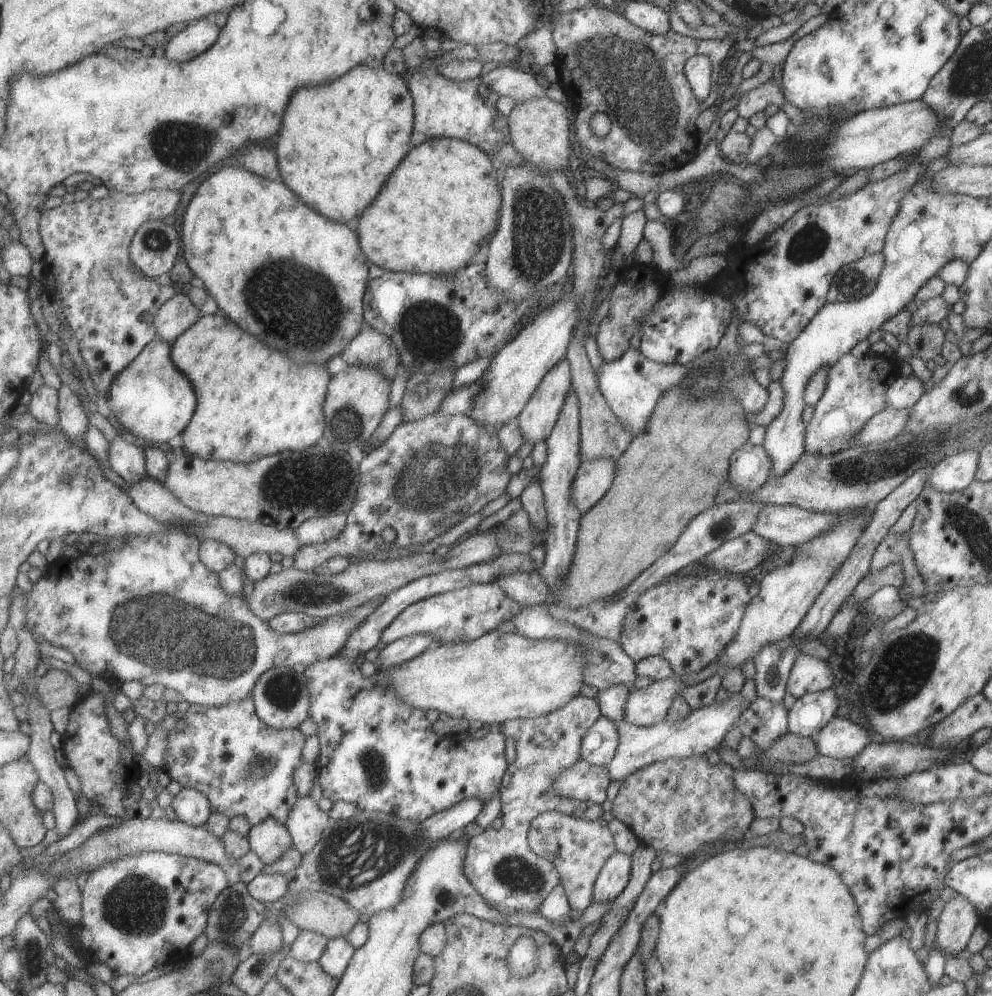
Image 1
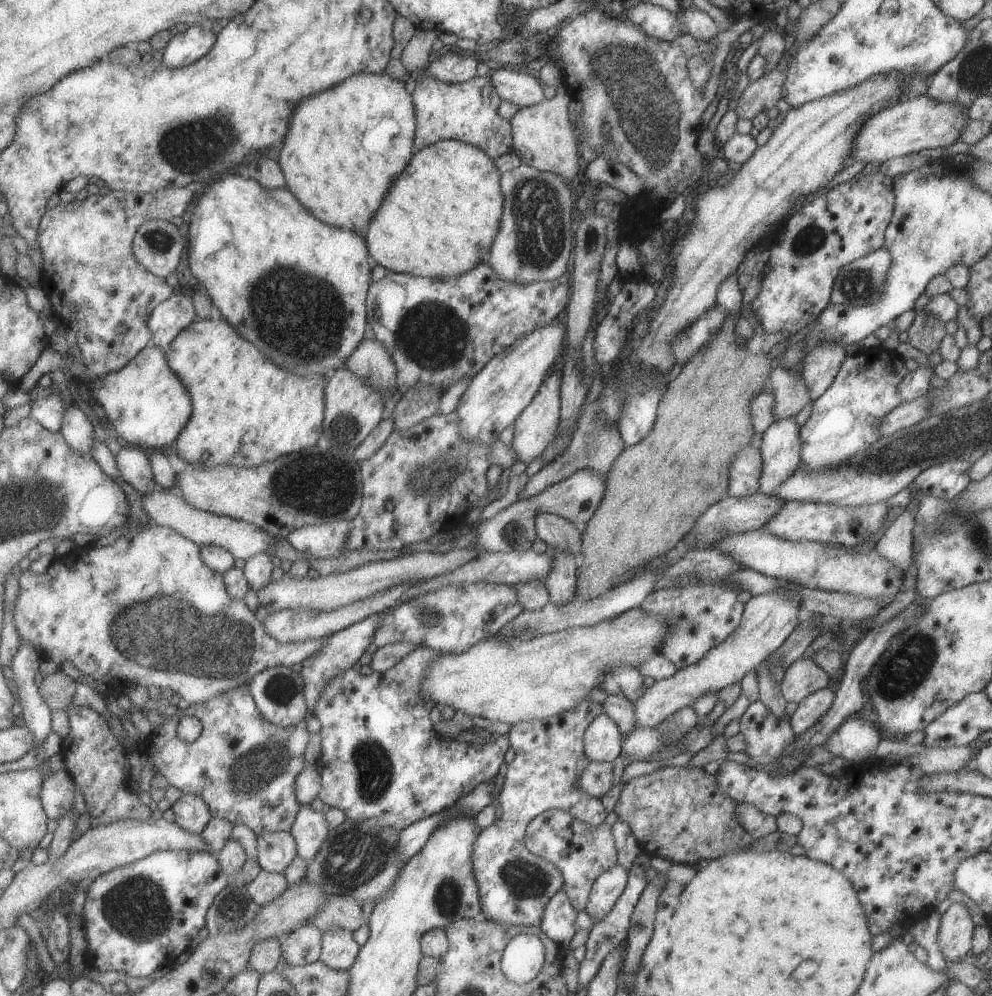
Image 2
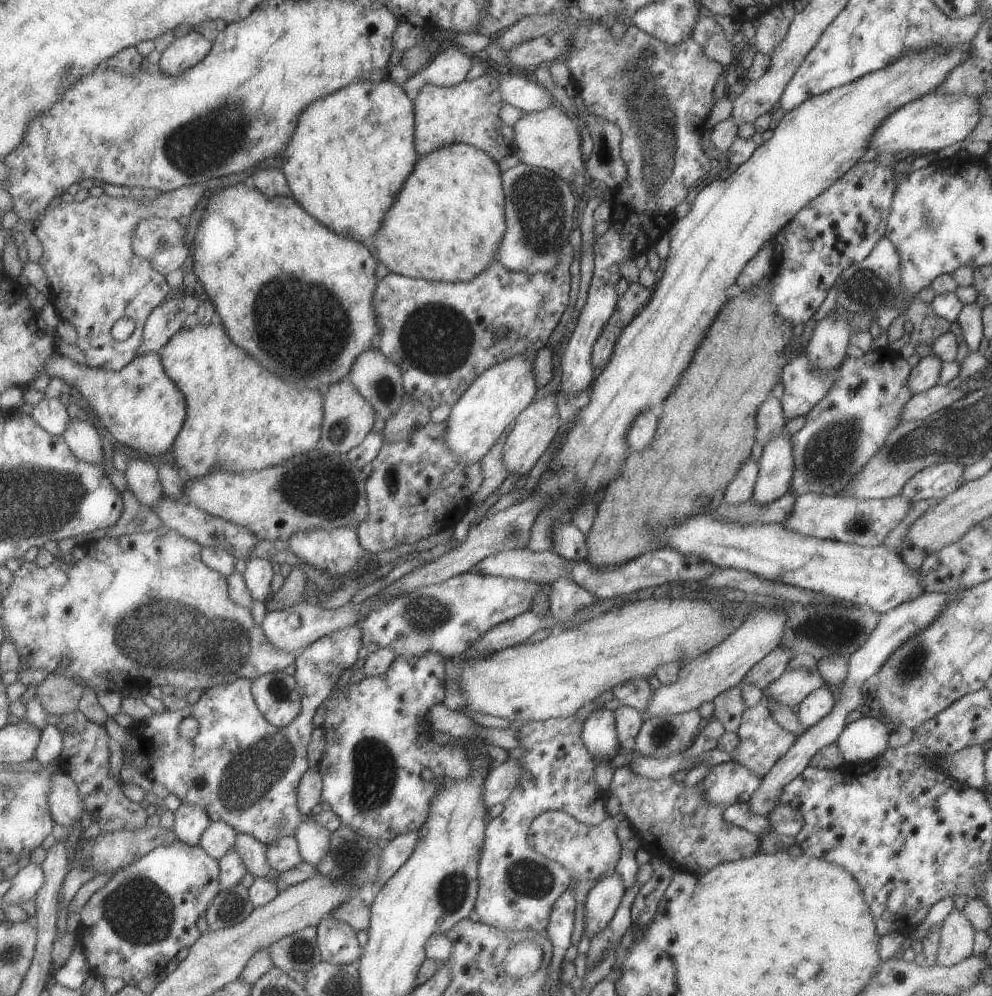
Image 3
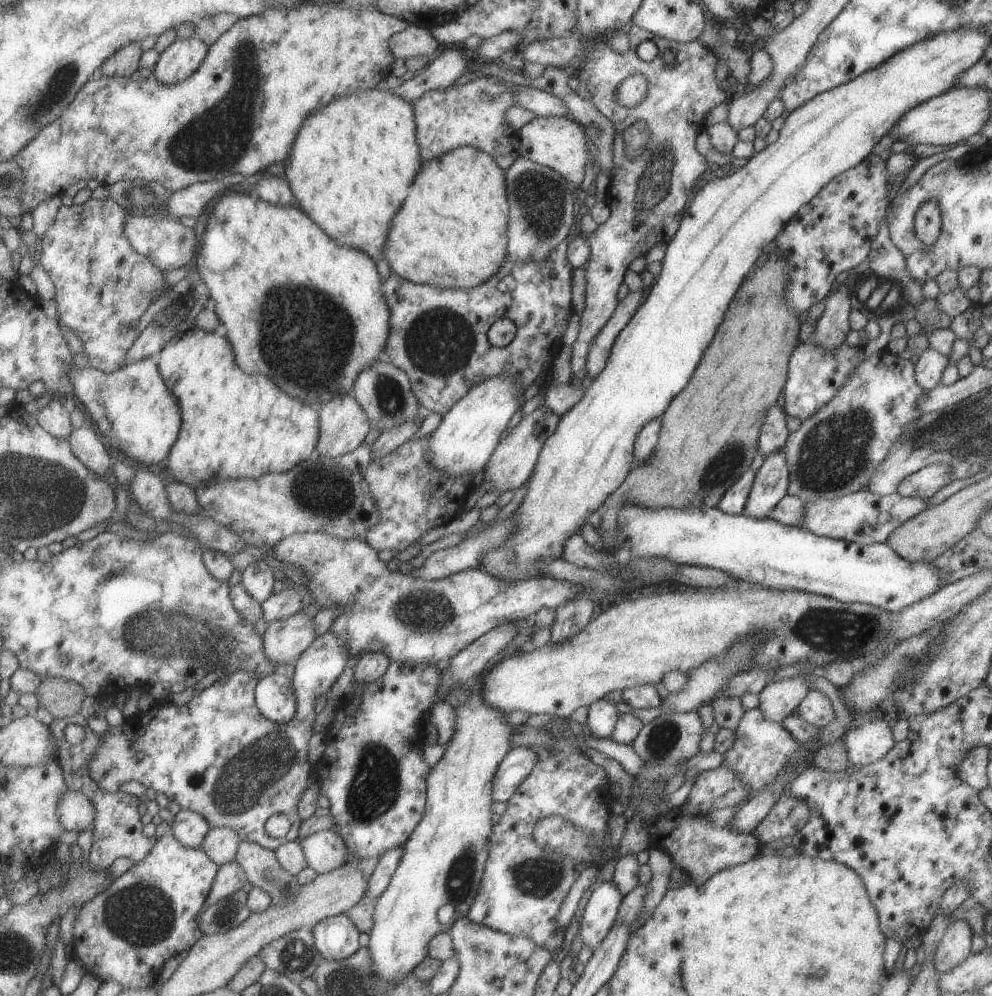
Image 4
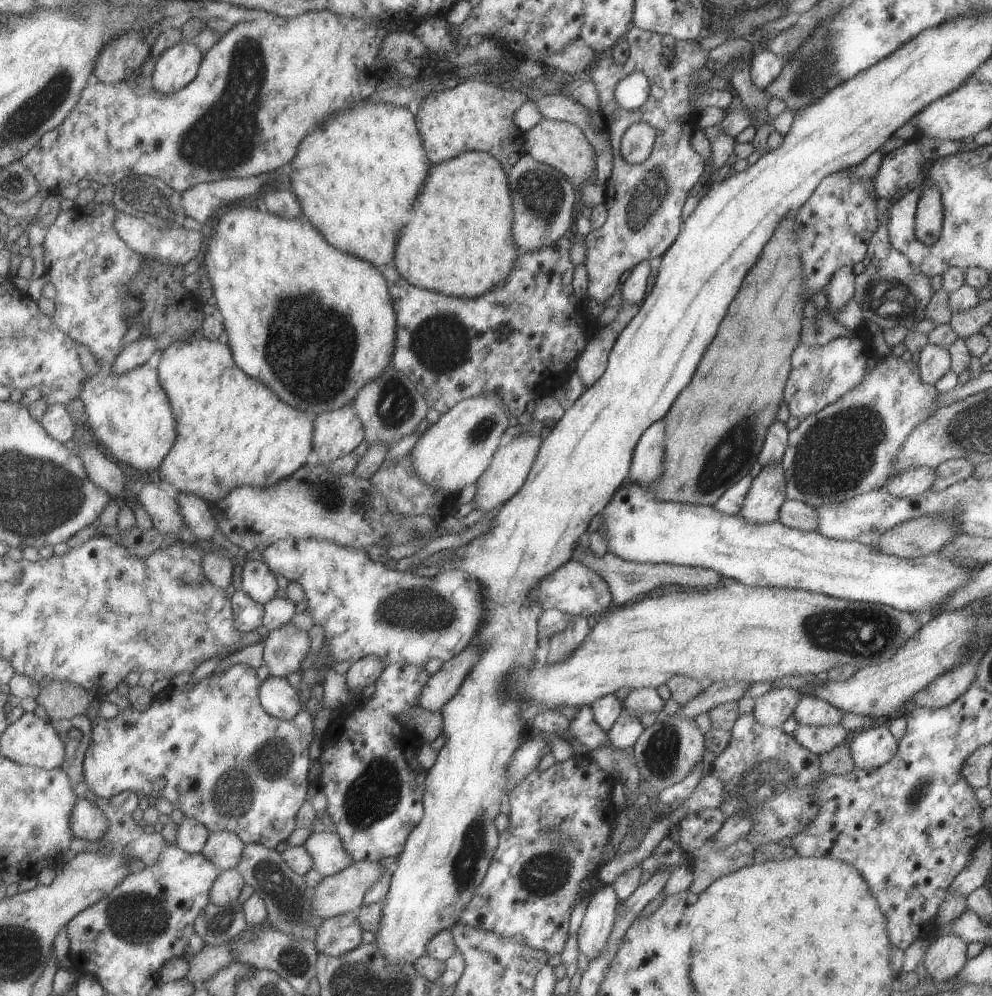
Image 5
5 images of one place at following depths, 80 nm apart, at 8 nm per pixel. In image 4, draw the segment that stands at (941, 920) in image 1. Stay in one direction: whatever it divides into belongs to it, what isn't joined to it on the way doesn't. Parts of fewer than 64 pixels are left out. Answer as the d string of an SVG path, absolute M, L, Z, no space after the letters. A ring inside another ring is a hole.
M965 920L951 921L933 952L933 966L937 973L954 969L970 954L971 929Z

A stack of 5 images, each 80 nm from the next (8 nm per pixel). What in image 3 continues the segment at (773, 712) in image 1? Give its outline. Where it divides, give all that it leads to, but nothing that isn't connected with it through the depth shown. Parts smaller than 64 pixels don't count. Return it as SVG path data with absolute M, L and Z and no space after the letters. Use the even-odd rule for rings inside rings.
M763 701L755 706L746 707L743 710L739 727L736 729L739 738L739 746L731 752L731 758L737 764L745 766L749 772L755 776L763 778L767 770L777 762L785 752L795 743L795 736L791 732L784 730L771 716Z

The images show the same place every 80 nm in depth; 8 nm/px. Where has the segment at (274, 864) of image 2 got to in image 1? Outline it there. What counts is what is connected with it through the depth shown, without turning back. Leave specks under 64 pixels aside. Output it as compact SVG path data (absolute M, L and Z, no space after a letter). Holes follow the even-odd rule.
M267 818L261 824L252 826L249 841L251 849L259 854L267 865L273 865L273 862L283 858L287 850L294 846L288 826L275 818Z

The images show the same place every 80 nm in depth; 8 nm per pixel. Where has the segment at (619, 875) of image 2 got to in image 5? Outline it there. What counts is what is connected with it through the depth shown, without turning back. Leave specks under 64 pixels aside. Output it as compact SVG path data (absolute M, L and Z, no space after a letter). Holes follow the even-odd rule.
M612 885L595 892L590 899L576 931L578 954L593 960L606 950L606 944L616 919L615 905L619 901Z

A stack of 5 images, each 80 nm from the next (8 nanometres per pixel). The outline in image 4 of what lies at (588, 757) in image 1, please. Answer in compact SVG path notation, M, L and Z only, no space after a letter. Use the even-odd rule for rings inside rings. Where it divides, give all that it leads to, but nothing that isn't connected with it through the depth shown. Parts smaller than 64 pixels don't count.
M605 698L592 702L588 707L586 722L590 735L596 739L609 738L618 719L615 704Z

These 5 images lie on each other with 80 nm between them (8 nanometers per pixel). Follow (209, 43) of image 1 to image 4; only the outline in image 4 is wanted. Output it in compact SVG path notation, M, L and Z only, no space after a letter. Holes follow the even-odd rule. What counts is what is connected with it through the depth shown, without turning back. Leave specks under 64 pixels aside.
M191 36L188 39L177 39L154 66L152 74L166 85L176 85L195 74L208 57L210 46L199 37Z

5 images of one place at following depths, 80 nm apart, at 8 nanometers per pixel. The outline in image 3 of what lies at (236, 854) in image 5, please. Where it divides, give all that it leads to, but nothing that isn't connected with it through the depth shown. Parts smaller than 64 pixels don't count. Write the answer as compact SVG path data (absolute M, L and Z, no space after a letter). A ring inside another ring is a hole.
M213 821L209 829L203 834L200 846L212 855L212 858L221 859L227 852L236 848L237 830L227 822Z

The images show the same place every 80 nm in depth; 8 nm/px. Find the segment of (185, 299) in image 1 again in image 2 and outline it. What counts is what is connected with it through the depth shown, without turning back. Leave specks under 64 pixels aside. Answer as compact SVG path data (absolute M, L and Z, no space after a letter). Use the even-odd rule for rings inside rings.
M177 292L153 310L148 321L153 334L151 344L169 351L173 340L195 323L197 316L193 297Z

